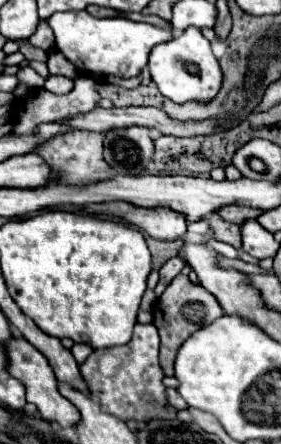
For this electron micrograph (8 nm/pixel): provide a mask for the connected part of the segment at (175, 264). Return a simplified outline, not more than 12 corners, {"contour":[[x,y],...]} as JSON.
{"contour":[[180,256],[160,268],[156,296],[166,290],[172,278],[182,272],[186,262]]}

